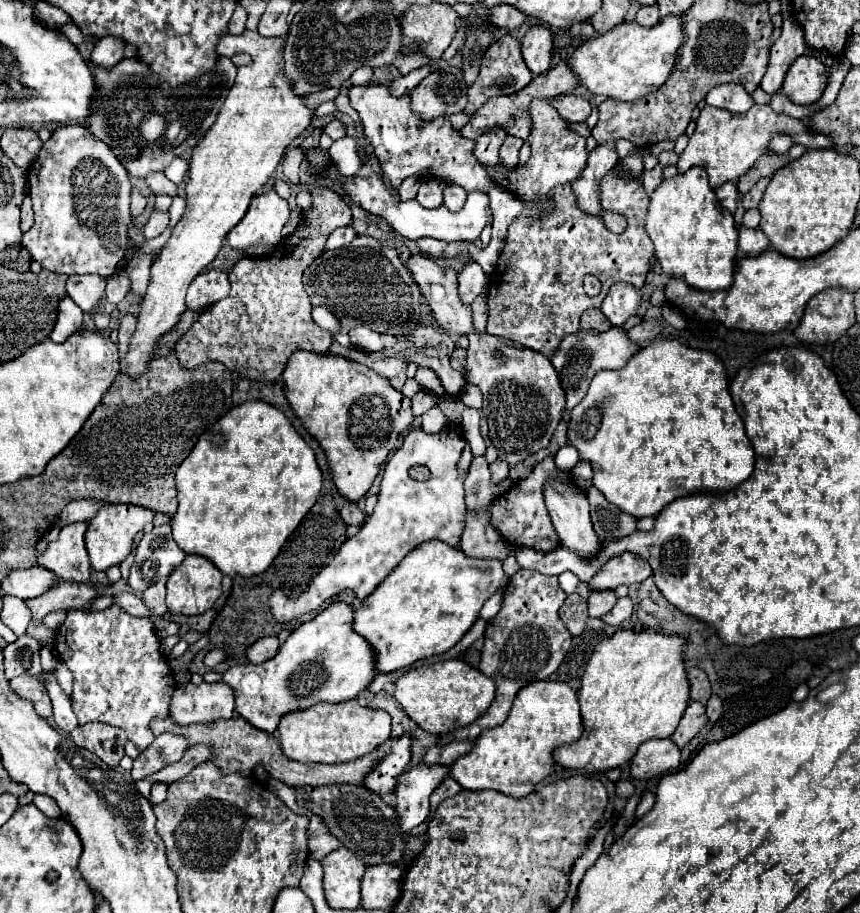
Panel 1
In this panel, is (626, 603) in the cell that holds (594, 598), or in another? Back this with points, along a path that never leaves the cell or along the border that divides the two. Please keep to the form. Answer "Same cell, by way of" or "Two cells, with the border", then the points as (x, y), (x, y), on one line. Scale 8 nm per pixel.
Two cells, with the border (602, 619), (607, 613), (609, 613), (609, 611), (613, 610), (613, 607), (615, 606), (615, 603), (618, 599)

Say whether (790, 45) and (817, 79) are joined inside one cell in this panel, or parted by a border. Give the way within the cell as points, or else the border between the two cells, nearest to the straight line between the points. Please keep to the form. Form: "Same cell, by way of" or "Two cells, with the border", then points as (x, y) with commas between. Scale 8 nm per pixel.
Two cells, with the border (781, 90), (789, 67), (803, 55), (816, 57), (829, 69)

